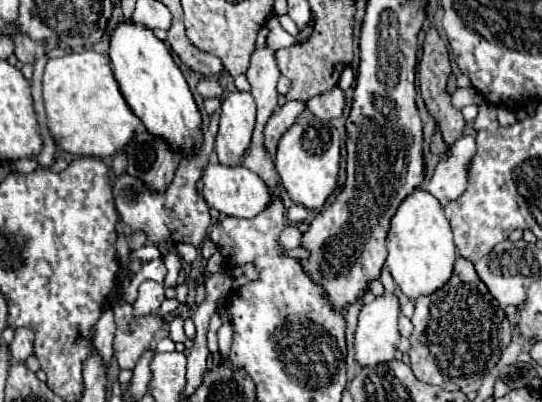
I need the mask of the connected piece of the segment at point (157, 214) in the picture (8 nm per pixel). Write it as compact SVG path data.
M214 112L210 116L210 126L202 134L202 144L196 148L194 158L184 158L184 162L180 162L180 166L176 168L174 180L166 192L150 192L146 184L142 184L138 178L128 174L114 180L114 186L112 186L114 204L122 222L126 222L130 228L144 230L154 244L188 242L188 244L200 246L206 236L206 230L210 226L210 214L208 214L208 204L196 190L196 182L200 180L200 174L204 172L204 166L208 164L208 156L214 148L214 140L218 134L218 120L220 120L218 114L220 112Z

